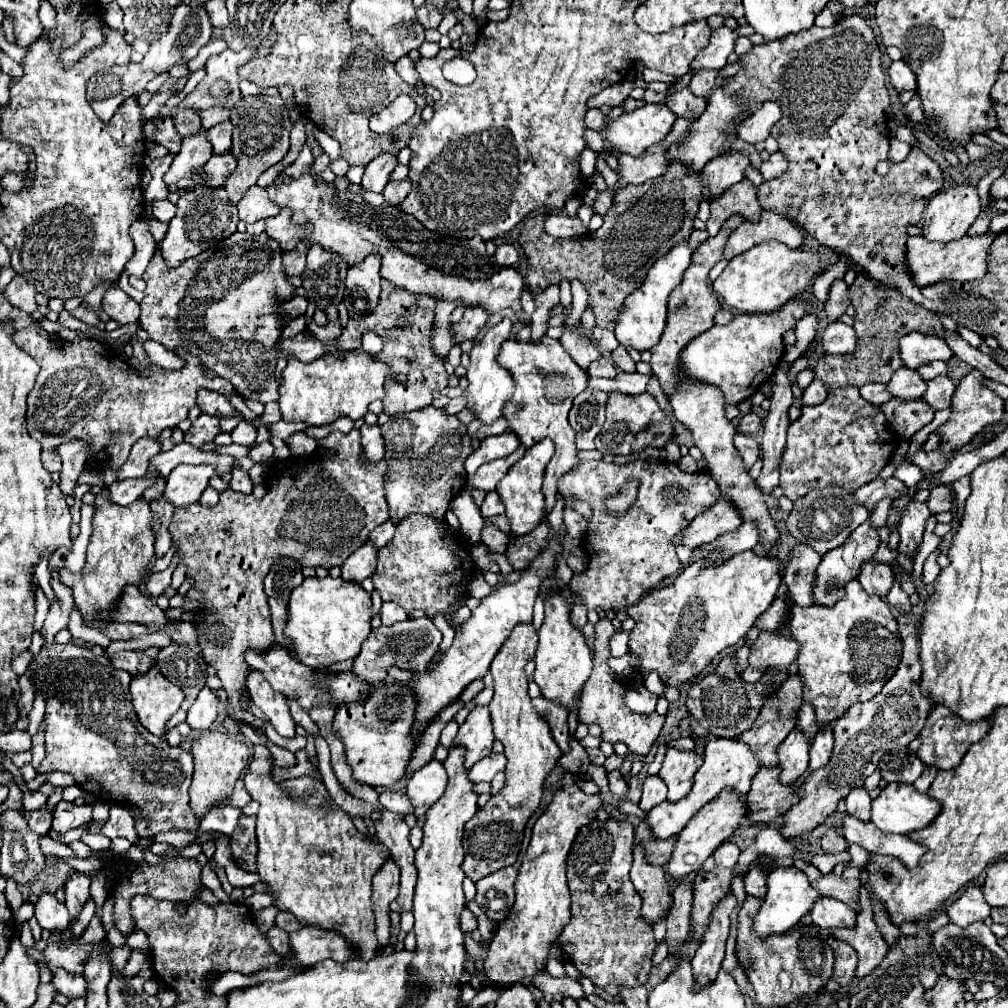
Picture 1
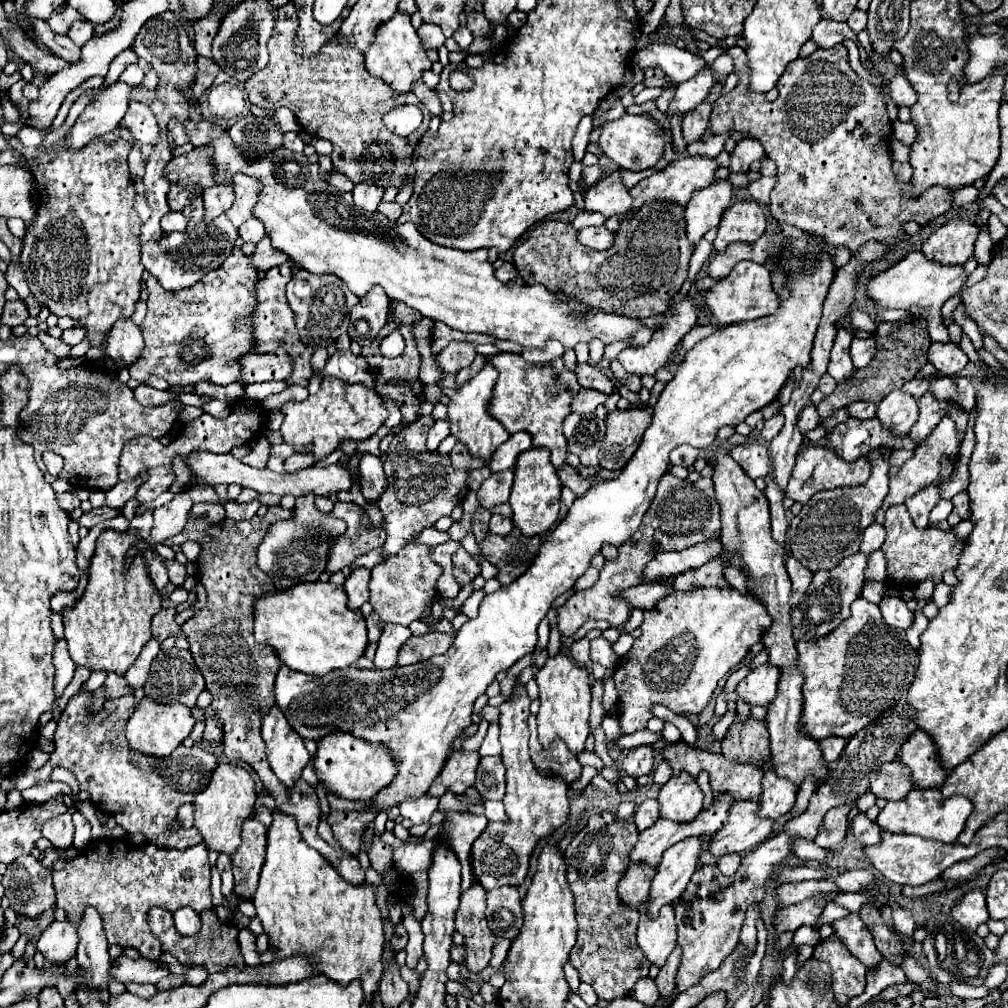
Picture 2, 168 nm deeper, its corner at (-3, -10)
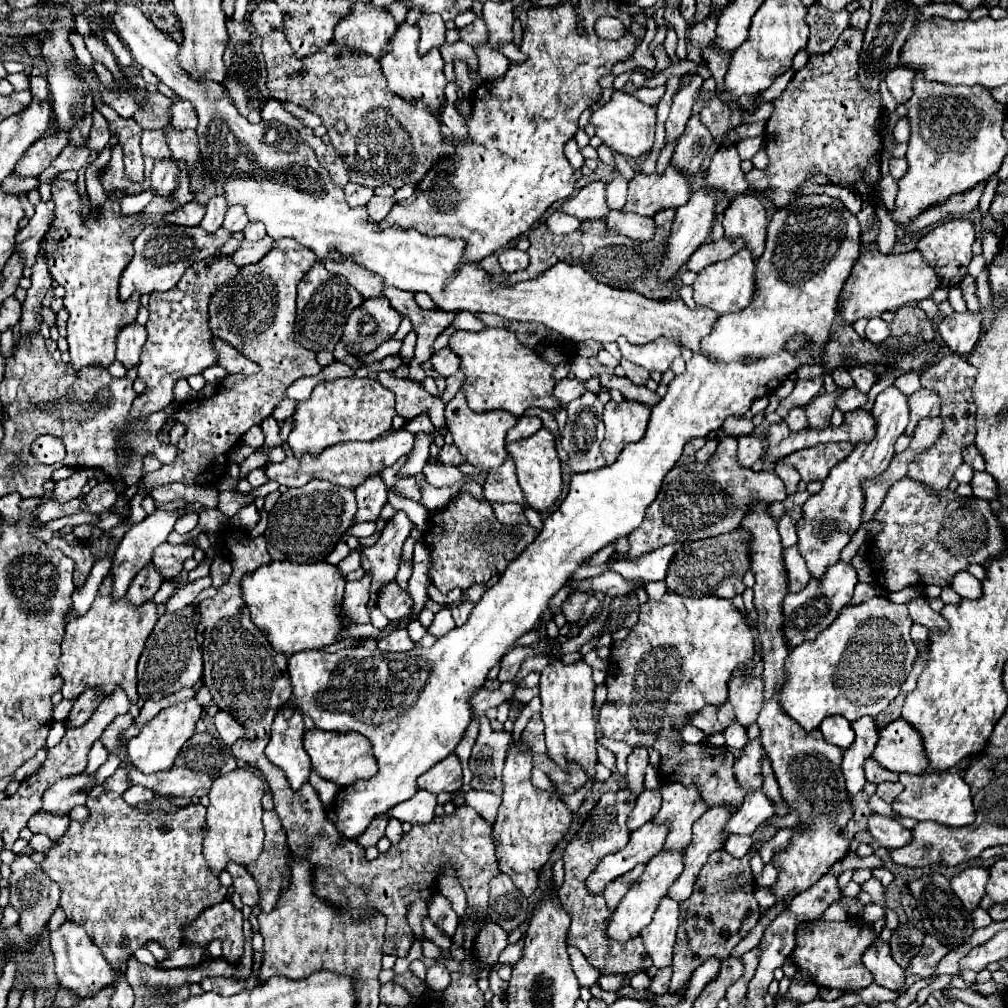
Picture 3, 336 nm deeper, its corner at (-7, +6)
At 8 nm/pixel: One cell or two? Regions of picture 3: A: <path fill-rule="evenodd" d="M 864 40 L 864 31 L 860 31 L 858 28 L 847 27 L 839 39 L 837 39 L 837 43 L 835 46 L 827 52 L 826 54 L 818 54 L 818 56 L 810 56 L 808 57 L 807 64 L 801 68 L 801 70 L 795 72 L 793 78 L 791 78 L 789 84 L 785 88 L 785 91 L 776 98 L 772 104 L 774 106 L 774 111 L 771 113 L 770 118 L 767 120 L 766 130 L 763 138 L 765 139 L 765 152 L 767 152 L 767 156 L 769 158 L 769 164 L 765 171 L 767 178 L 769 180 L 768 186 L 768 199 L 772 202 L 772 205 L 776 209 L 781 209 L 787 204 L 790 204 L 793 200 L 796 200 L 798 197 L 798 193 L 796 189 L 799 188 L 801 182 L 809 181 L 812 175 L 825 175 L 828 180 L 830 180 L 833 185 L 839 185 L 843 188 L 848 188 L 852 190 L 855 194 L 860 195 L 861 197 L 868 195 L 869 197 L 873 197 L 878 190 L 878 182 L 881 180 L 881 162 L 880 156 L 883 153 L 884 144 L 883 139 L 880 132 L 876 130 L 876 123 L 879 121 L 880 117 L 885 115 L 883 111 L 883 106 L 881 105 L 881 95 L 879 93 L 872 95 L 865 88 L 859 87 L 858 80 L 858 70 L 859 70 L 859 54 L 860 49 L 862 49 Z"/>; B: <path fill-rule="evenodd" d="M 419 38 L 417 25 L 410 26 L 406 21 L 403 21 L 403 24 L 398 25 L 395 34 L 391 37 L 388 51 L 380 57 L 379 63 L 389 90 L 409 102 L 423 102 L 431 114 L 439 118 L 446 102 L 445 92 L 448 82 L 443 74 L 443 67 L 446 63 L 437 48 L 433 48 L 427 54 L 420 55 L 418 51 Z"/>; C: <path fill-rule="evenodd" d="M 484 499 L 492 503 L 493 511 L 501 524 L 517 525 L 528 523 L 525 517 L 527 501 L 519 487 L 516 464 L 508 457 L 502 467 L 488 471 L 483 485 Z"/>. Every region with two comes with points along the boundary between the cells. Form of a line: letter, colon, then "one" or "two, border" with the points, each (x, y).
A: one
B: one
C: two, border (492, 503), (515, 502), (524, 509)

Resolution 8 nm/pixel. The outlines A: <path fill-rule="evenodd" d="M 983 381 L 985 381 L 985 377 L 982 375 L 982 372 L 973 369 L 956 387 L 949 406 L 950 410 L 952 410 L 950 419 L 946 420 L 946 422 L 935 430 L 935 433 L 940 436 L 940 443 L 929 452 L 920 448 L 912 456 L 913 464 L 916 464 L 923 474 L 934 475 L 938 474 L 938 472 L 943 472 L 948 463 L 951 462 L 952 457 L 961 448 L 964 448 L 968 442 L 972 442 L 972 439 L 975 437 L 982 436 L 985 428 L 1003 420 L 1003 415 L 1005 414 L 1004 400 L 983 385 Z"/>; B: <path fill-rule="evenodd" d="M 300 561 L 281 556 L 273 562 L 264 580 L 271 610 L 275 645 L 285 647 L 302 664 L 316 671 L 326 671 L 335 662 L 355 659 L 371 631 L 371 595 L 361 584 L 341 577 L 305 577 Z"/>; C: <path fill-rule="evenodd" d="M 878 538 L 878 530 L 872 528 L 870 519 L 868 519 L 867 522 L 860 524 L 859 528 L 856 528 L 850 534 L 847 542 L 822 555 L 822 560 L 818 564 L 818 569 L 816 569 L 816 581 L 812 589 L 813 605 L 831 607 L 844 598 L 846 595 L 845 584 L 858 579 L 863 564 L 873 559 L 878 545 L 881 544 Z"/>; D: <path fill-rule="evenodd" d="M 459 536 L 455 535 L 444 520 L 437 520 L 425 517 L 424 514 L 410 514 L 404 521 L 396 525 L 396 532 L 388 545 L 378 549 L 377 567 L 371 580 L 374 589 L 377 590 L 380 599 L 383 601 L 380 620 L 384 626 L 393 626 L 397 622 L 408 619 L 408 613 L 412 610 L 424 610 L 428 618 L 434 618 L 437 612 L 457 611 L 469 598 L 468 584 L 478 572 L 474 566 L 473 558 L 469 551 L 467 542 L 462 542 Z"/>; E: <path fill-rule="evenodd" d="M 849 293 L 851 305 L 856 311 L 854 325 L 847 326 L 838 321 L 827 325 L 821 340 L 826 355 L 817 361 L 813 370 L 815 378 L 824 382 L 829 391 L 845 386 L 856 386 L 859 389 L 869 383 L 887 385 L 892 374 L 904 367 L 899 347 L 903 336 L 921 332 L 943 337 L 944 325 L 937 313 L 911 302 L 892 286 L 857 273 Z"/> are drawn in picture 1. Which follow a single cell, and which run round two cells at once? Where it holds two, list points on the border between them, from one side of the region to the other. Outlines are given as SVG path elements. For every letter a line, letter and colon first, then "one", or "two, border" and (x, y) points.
A: one
B: two, border (305, 577), (289, 593), (287, 599), (287, 614), (282, 631), (287, 639), (286, 647)
C: one
D: two, border (383, 602), (393, 601), (407, 613)
E: two, border (853, 326), (856, 334), (854, 349), (850, 353), (826, 354)

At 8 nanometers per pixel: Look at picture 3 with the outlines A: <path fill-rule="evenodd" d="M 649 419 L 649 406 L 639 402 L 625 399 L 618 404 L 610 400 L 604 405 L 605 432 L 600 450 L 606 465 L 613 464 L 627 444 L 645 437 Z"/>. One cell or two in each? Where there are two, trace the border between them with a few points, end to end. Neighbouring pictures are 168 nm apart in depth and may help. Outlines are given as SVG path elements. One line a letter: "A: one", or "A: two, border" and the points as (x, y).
A: one

